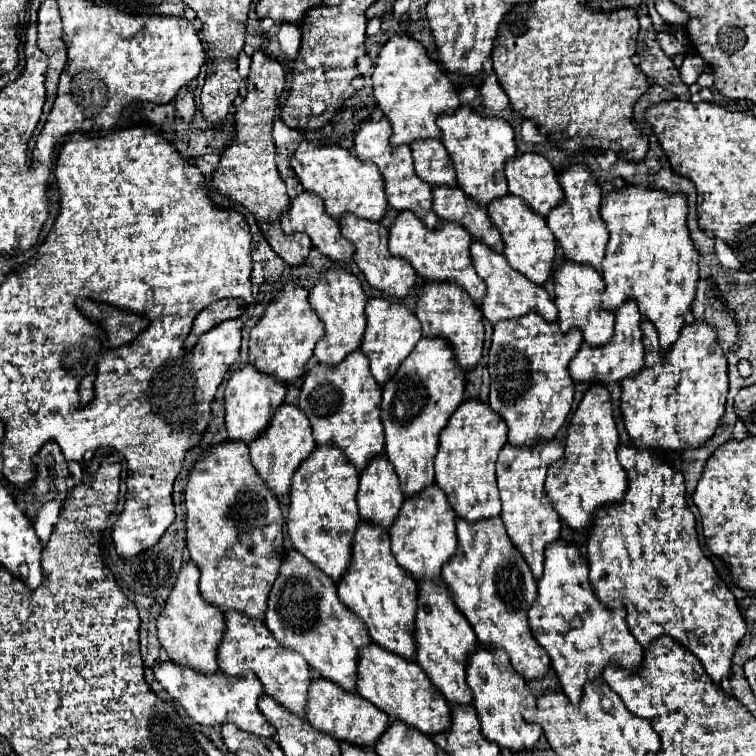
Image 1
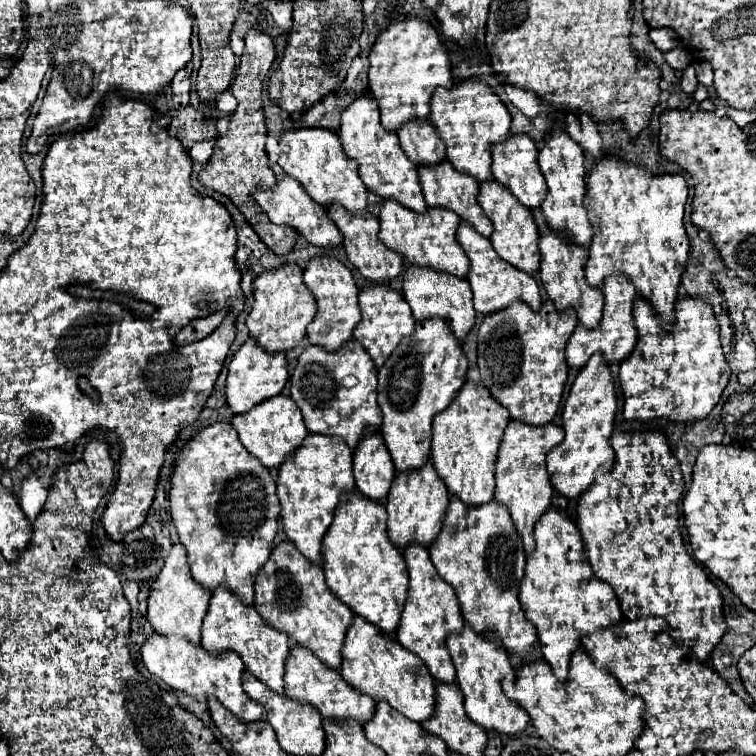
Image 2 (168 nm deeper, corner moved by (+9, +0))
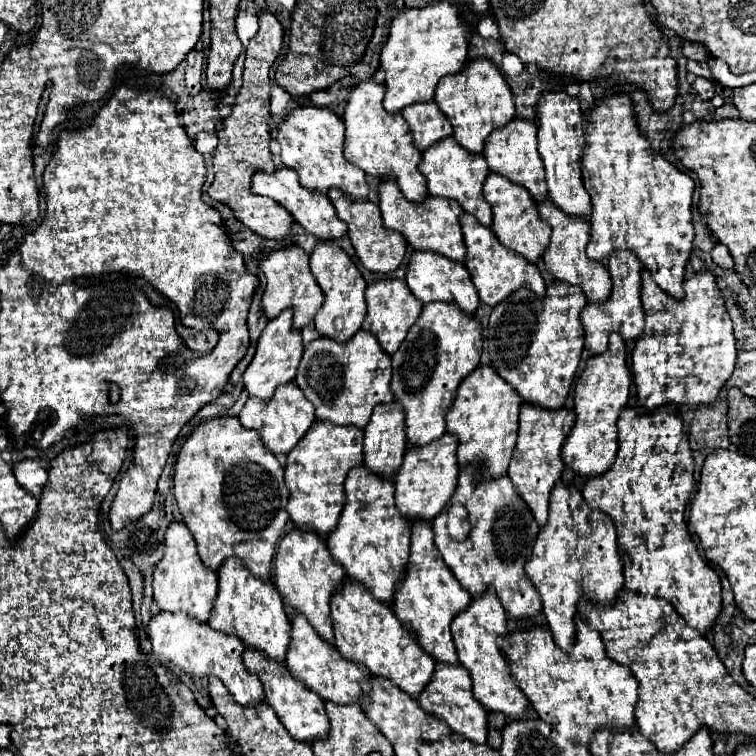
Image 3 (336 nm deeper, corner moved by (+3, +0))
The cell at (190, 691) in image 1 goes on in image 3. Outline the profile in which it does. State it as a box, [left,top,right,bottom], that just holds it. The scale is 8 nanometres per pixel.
[148,611,264,707]

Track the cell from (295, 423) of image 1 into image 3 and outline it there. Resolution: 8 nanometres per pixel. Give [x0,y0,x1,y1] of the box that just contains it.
[238,383,316,455]

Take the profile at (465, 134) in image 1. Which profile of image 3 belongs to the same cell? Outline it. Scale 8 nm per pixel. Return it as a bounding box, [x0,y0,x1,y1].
[434,57,514,153]

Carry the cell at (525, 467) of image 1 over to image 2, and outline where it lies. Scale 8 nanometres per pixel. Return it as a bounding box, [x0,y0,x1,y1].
[494,421,564,555]

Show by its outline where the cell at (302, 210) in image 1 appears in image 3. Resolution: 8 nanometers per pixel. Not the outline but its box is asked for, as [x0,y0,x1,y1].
[252,169,346,241]

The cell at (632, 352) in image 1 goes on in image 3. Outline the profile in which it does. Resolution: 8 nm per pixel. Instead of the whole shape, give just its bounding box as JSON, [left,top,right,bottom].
[580,251,644,355]

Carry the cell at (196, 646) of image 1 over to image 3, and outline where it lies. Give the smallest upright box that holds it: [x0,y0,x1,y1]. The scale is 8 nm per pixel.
[154,521,218,623]

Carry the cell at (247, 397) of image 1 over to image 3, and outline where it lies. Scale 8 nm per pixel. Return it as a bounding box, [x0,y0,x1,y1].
[244,309,304,401]

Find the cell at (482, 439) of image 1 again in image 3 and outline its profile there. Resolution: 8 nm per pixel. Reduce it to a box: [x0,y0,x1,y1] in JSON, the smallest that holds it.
[446,365,520,479]

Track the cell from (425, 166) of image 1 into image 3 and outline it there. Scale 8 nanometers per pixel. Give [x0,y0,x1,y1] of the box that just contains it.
[402,103,452,151]

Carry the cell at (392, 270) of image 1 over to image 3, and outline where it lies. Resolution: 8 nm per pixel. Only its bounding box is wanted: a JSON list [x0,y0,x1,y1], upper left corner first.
[328,189,406,273]

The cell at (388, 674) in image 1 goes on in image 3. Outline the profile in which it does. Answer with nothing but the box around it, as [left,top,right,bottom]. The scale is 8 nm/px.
[332,579,436,699]

